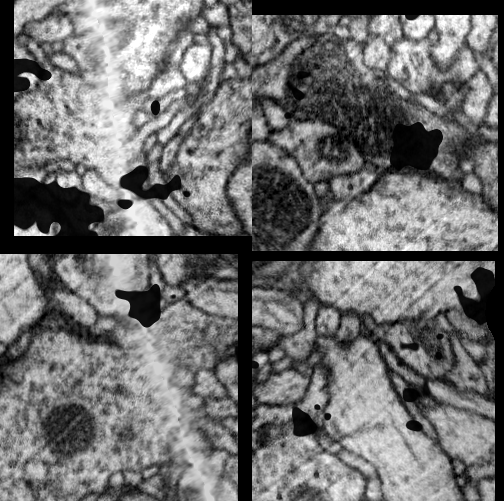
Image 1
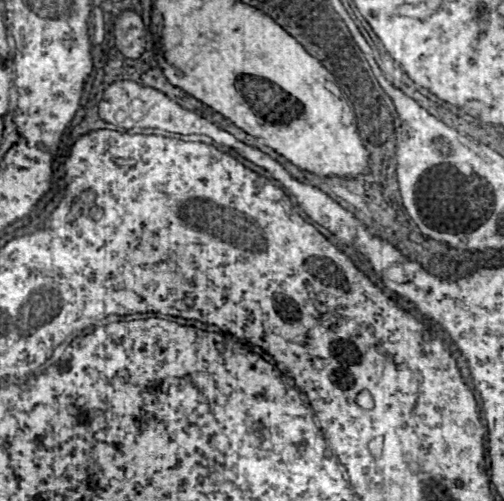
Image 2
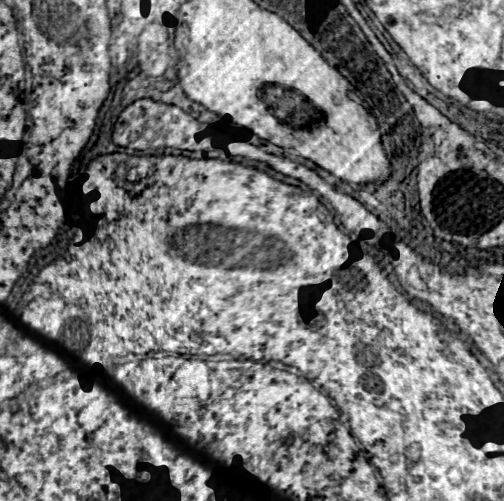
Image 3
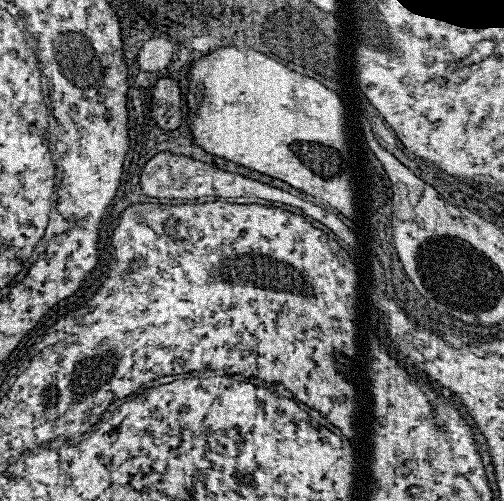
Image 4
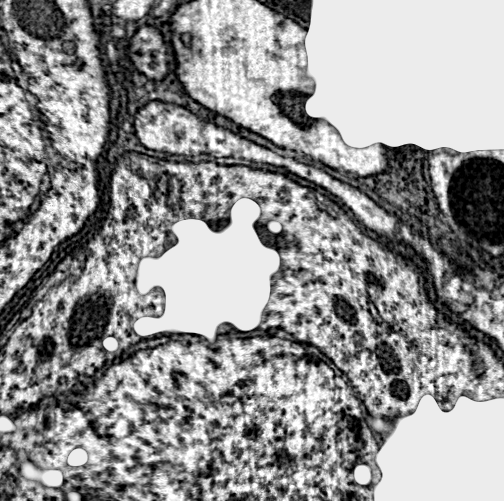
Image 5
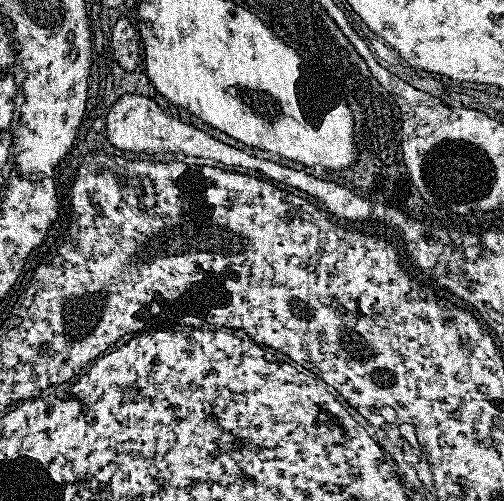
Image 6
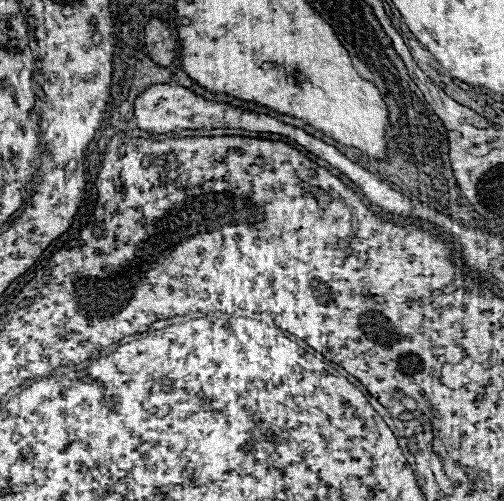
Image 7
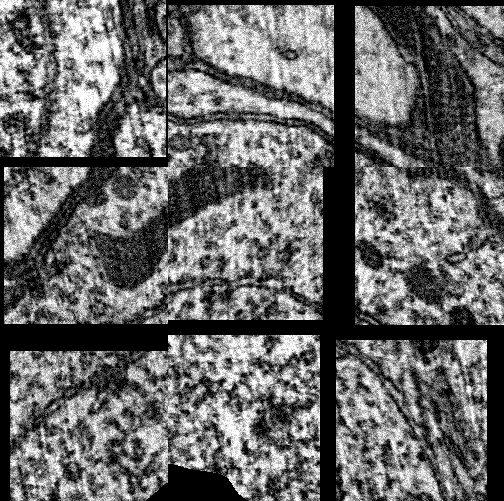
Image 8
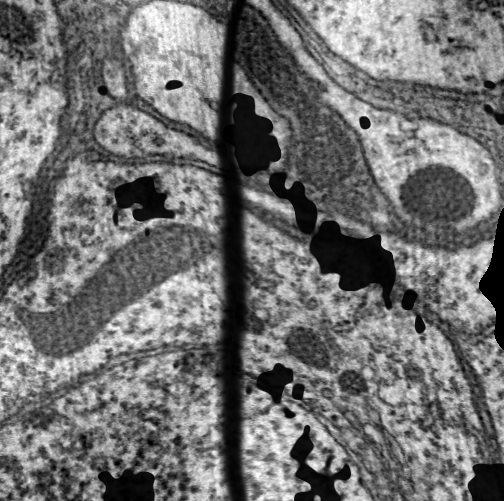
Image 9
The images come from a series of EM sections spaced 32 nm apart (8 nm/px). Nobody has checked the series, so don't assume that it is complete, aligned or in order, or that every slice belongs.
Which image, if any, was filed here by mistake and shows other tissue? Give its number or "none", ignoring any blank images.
1

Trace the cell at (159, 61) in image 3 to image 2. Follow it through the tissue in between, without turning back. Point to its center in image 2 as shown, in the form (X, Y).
(130, 35)

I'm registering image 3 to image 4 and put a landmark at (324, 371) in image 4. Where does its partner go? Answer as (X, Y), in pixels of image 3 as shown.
(284, 326)

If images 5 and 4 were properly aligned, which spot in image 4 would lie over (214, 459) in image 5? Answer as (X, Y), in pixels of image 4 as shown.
(195, 490)

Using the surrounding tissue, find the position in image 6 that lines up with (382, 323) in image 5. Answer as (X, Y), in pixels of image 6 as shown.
(347, 314)

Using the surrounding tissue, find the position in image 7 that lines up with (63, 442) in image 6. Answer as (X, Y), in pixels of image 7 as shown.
(81, 426)

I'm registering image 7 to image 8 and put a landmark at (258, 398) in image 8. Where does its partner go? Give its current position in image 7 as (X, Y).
(249, 417)

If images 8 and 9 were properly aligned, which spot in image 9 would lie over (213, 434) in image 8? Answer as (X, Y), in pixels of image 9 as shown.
(176, 481)

